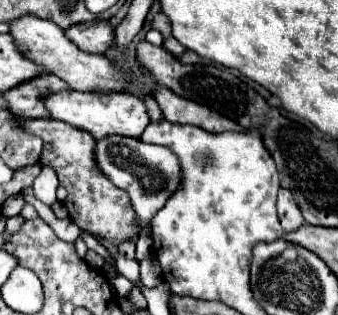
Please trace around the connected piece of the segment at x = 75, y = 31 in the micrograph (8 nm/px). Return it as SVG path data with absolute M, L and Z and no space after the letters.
M109 20L73 24L65 28L65 34L85 52L103 54L109 46L113 46L113 26L109 24Z

